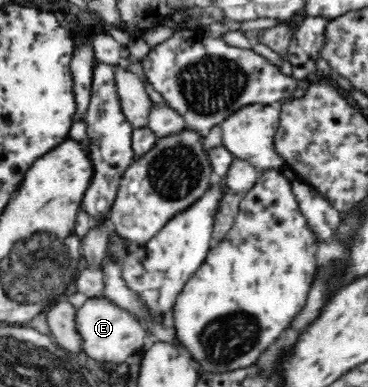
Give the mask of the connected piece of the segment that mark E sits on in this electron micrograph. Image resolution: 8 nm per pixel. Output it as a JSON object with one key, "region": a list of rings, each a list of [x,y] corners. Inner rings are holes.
{"region":[[[100,297],[89,298],[75,310],[74,324],[80,339],[80,352],[100,362],[127,362],[134,351],[145,343],[147,337],[147,327],[143,326],[143,322],[139,322],[128,310],[119,309]]]}

